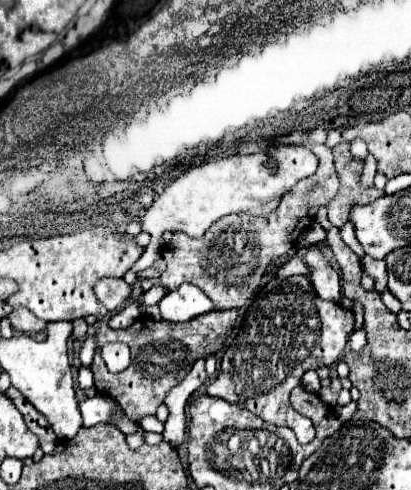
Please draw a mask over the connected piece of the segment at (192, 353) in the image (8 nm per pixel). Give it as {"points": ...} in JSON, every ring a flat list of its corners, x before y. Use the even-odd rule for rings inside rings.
{"points":[[238,309,204,313,186,323,160,323,160,321,152,321,150,317,142,317,136,323,132,323,128,329,118,329,118,331,102,323,96,331,98,347,96,347,94,361,90,365,98,393,116,399,122,405,124,413,128,413,128,419,134,423,138,423,146,415,156,415,156,409,164,401,166,393,186,377,188,369,198,357,216,351,216,341,226,337,228,329,234,327,236,317,238,317],[106,343,128,343,132,351,132,363,126,371,108,373,106,363,100,355,100,347]]}

